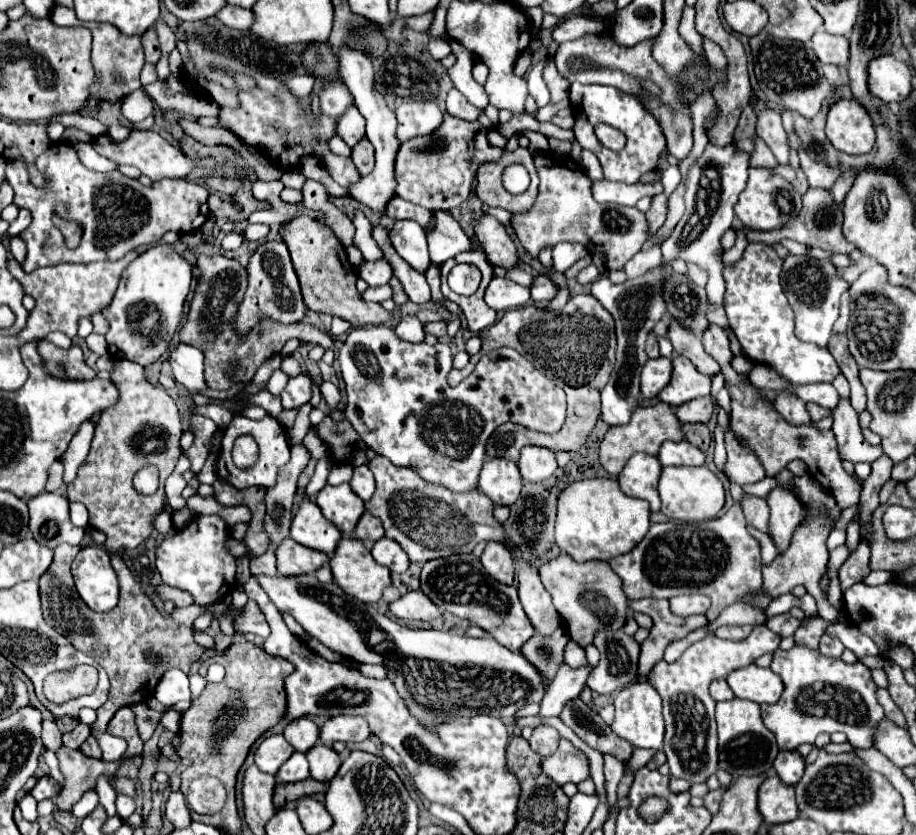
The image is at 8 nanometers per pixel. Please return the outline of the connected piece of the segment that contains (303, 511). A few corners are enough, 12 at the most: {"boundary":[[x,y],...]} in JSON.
{"boundary":[[303,495],[289,537],[331,555],[343,535]]}

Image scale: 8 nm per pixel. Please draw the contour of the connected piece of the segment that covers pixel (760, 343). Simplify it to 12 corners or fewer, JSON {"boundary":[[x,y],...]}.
{"boundary":[[773,247],[725,267],[725,311],[753,363],[833,381],[833,355],[793,333]]}

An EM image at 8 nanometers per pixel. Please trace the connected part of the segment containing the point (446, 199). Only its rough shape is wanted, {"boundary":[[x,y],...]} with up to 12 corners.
{"boundary":[[445,115],[401,143],[397,195],[453,209],[501,157],[479,121]]}

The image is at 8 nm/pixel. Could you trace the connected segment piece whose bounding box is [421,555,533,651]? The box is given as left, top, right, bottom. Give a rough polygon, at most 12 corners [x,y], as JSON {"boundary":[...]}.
{"boundary":[[473,555],[427,561],[421,591],[511,651],[533,627]]}

